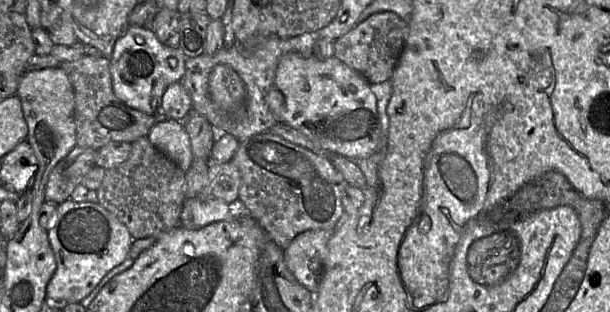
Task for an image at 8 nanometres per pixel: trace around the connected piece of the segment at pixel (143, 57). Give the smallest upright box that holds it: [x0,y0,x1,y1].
[109,25,185,115]

